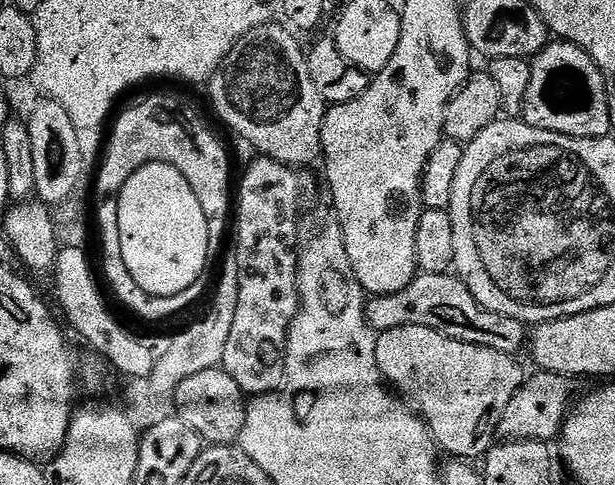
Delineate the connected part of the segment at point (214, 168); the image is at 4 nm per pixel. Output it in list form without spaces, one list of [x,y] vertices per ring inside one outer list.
[[[153,96],[150,100],[145,100],[142,104],[137,104],[134,108],[129,108],[117,121],[113,124],[113,133],[109,136],[109,145],[105,148],[105,157],[101,160],[101,169],[97,172],[97,188],[102,192],[101,196],[105,198],[113,198],[121,191],[121,187],[127,182],[127,178],[131,178],[131,174],[135,174],[135,170],[139,170],[144,164],[154,164],[155,162],[163,162],[178,168],[183,174],[183,178],[187,178],[187,182],[191,182],[191,190],[195,190],[195,198],[199,198],[199,206],[203,206],[203,214],[207,214],[207,220],[213,220],[213,233],[209,236],[209,248],[227,248],[227,237],[221,233],[221,228],[231,228],[231,188],[229,192],[229,156],[225,153],[225,148],[219,141],[213,137],[213,132],[209,129],[209,124],[196,112],[193,108],[188,108],[185,104],[172,104],[165,96]]]

